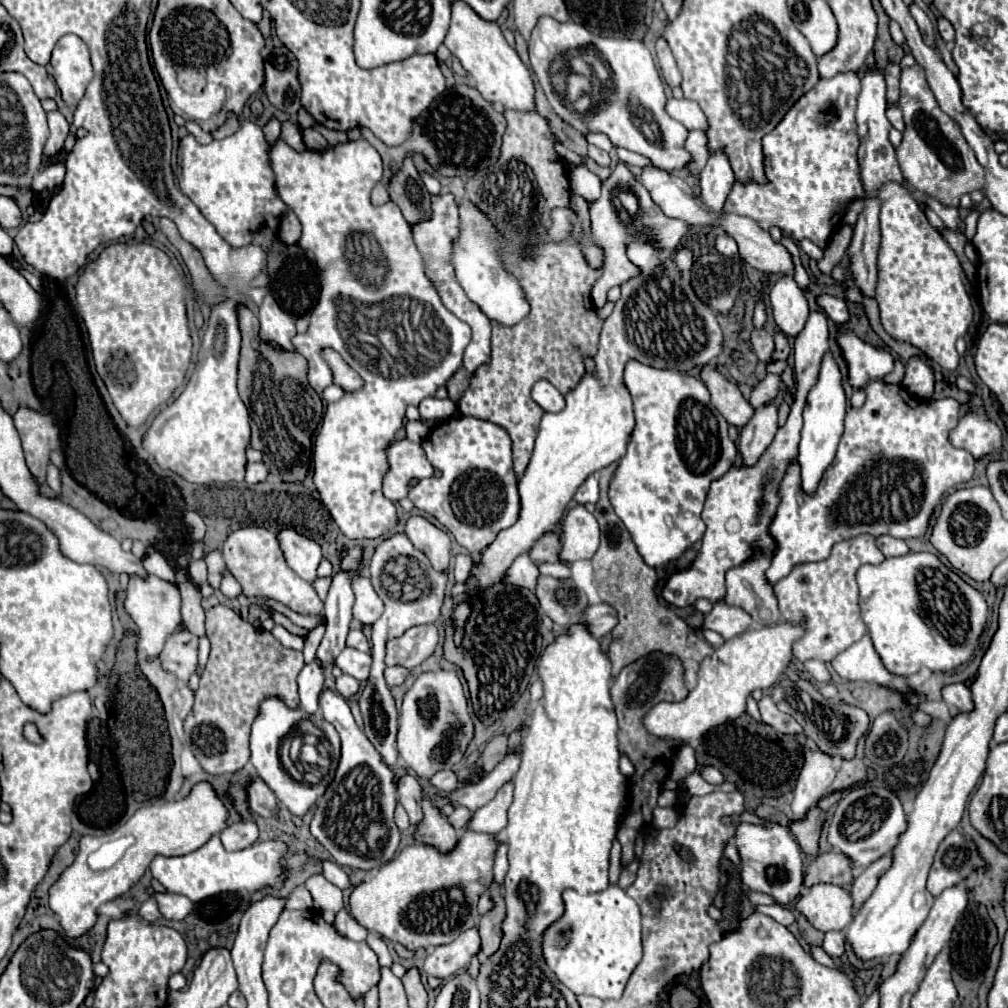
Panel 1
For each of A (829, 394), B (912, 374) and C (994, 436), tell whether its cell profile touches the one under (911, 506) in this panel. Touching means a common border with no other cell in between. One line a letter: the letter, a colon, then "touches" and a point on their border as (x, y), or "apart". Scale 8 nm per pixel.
A: touches (827, 466)
B: touches (913, 394)
C: touches (957, 446)

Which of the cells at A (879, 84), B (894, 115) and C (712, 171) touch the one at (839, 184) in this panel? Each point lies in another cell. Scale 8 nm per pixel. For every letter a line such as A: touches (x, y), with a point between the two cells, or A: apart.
A: touches (858, 136)
B: apart
C: touches (727, 195)

